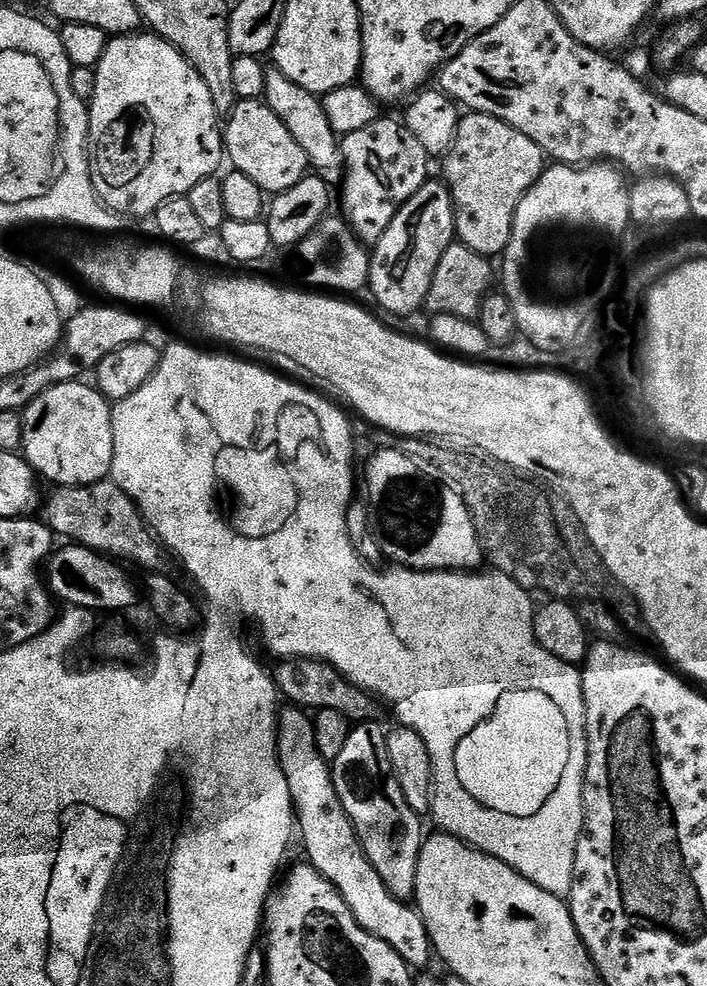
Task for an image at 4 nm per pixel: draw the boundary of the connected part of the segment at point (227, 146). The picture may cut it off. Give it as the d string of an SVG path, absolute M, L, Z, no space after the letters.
M237 99L234 110L227 113L226 123L222 128L224 150L227 159L232 160L231 167L237 172L246 174L246 178L254 178L265 194L275 194L290 190L290 186L298 186L304 176L309 175L310 165L306 158L306 150L294 142L290 130L270 110L270 106L259 100Z

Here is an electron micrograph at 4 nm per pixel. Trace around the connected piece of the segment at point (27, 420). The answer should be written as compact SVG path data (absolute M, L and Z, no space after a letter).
M69 382L48 388L34 402L23 409L24 446L22 455L37 477L49 480L49 485L79 488L81 484L93 484L109 479L114 458L114 430L112 429L113 405L91 383Z

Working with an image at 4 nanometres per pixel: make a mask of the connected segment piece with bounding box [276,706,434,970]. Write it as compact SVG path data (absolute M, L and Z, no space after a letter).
M285 707L278 716L276 754L280 758L282 774L286 774L286 786L290 786L290 798L298 836L304 839L307 863L319 870L342 894L350 914L374 938L382 938L386 946L394 949L413 969L424 970L434 960L432 939L419 911L411 903L394 898L386 890L386 882L378 878L378 870L370 866L370 858L360 845L358 834L334 790L329 761L318 754L318 742L314 742L313 717L303 708Z

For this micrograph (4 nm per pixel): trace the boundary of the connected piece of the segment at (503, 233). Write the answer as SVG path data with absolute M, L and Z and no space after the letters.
M469 111L461 115L458 134L442 164L442 179L452 195L456 215L456 240L480 256L503 257L512 237L518 202L546 167L544 151L522 130L514 130L490 114Z

